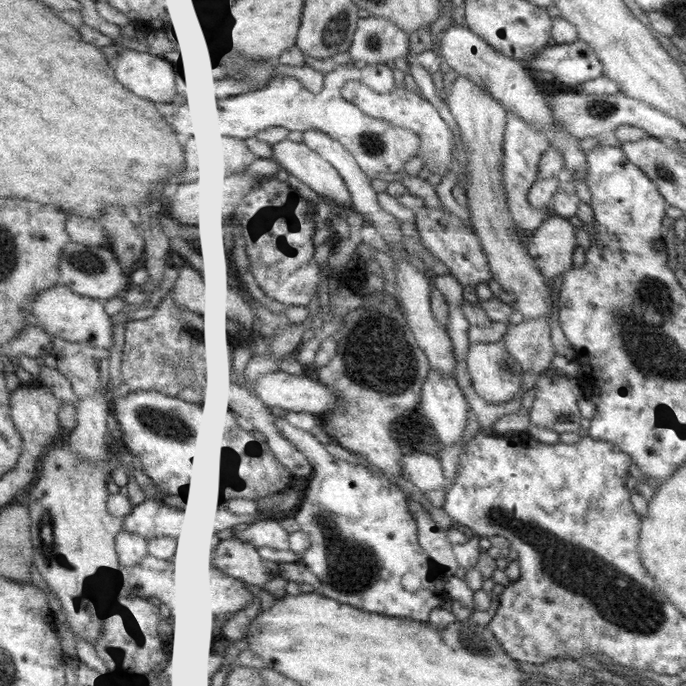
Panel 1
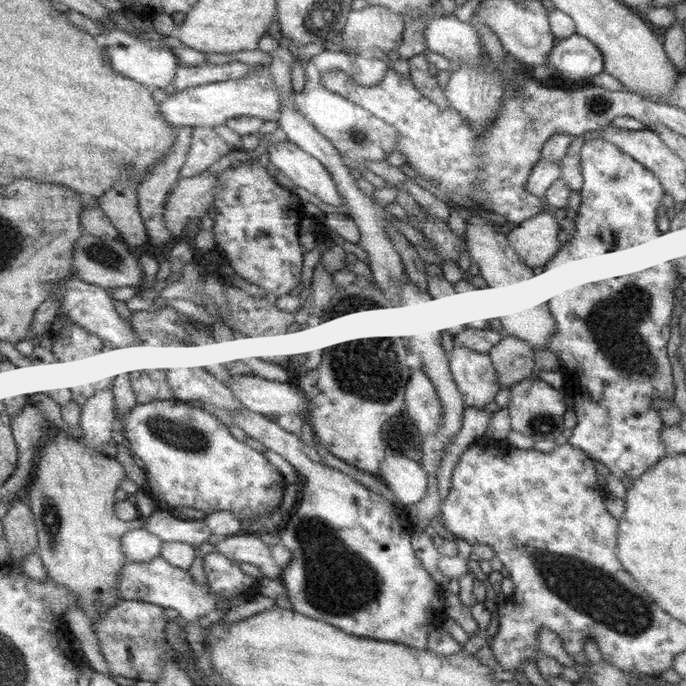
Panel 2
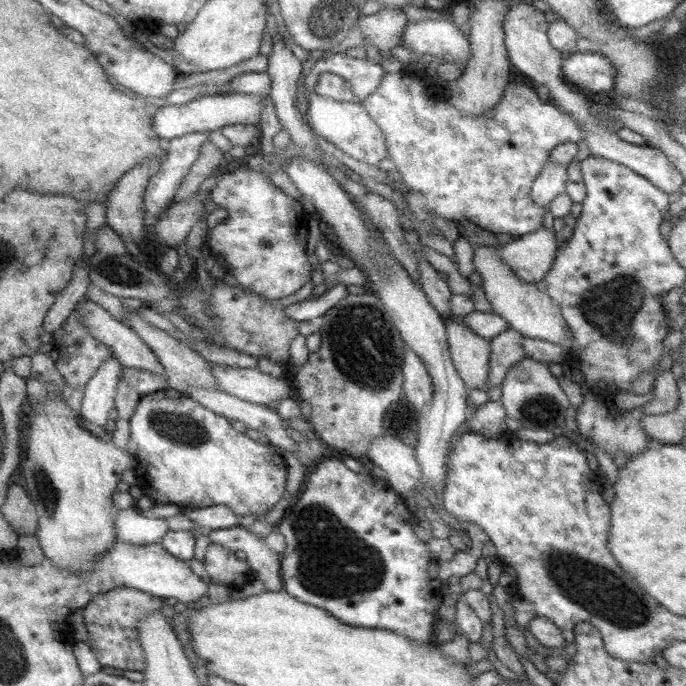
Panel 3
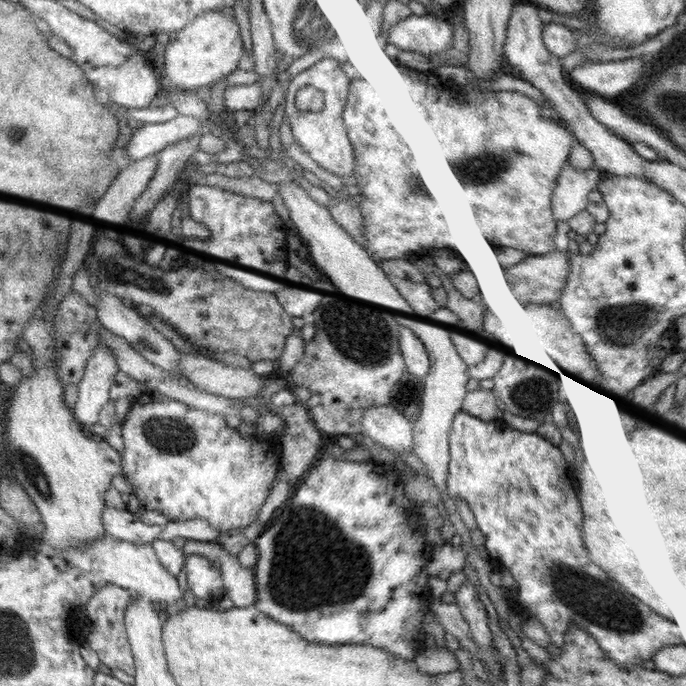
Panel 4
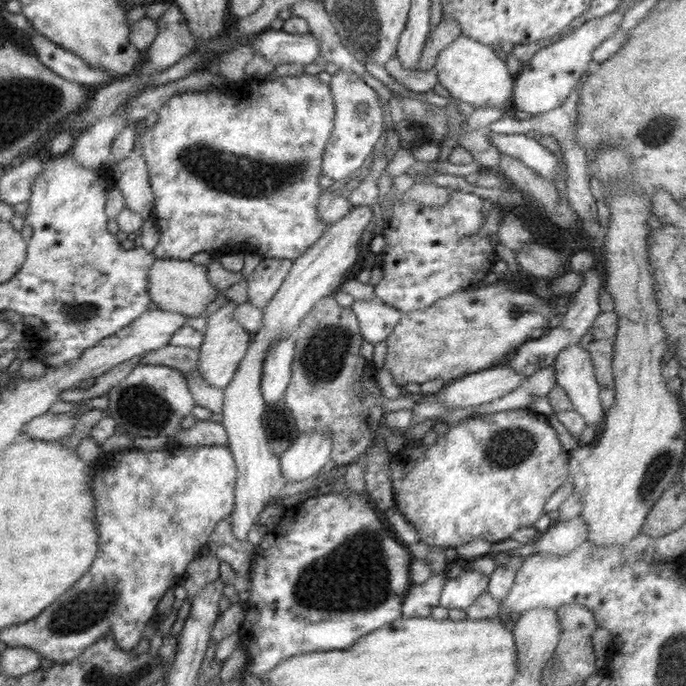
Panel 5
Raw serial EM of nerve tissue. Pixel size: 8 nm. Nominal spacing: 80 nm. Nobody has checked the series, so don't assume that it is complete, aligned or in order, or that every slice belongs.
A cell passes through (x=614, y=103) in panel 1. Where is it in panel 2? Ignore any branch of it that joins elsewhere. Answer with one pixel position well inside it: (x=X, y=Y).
(x=490, y=168)

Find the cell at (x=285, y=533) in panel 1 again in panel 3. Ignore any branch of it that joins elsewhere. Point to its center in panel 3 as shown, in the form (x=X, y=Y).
(x=266, y=564)

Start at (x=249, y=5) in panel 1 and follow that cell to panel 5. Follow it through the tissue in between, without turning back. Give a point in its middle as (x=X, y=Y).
(x=470, y=73)

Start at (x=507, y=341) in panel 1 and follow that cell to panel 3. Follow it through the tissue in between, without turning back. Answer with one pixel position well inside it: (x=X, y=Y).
(x=506, y=350)

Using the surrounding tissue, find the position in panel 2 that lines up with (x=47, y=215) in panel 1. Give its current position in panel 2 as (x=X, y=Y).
(x=54, y=203)

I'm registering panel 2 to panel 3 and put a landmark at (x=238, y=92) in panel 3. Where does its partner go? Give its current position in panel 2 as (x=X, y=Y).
(x=236, y=82)

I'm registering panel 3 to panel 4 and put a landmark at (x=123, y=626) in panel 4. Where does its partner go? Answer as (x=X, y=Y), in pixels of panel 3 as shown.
(x=125, y=623)

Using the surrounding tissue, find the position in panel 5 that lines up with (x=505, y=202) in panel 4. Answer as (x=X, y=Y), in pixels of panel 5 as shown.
(x=201, y=203)

